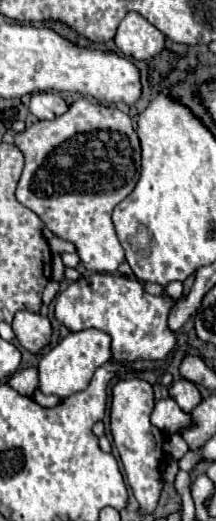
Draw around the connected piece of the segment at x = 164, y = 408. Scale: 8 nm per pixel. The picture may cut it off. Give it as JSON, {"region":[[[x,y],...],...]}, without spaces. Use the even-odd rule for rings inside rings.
{"region":[[[168,397],[168,399],[156,401],[152,411],[152,425],[156,425],[164,433],[178,433],[182,427],[188,427],[192,423],[190,423],[190,415],[184,413],[176,405],[176,401]]]}

